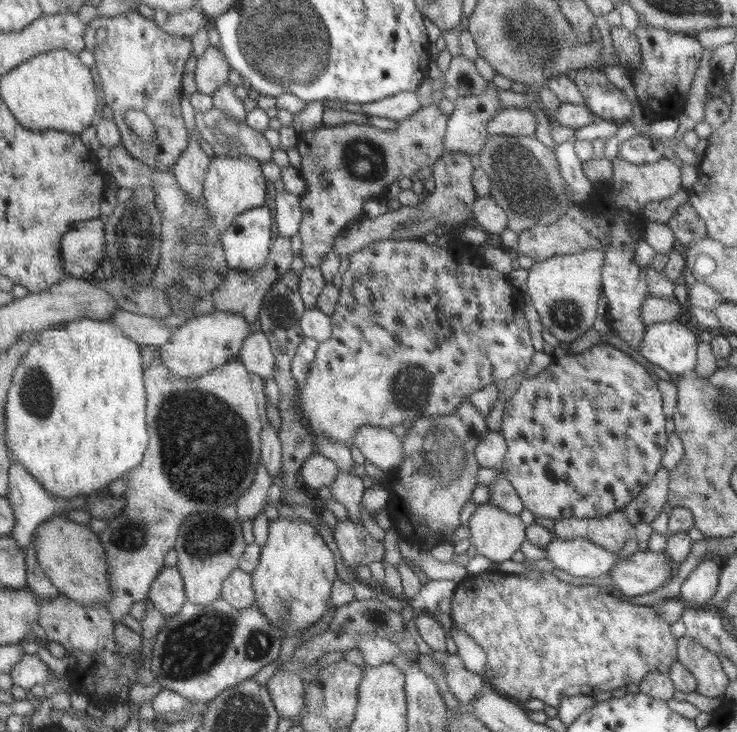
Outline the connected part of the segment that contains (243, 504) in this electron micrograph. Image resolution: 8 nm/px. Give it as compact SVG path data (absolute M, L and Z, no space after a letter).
M258 464L252 486L235 504L241 521L254 520L262 513L267 506L268 490L272 485L272 476L268 469L264 464Z

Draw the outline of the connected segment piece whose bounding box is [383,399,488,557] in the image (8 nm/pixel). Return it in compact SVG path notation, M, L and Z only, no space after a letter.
M467 399L464 403L461 403L461 406L456 408L454 412L446 415L436 415L433 417L422 417L412 421L412 426L407 430L407 433L403 437L404 445L405 445L405 460L400 464L400 466L396 468L392 468L392 470L387 473L390 474L388 478L385 478L383 481L383 487L385 490L388 490L390 494L389 498L389 510L390 515L393 520L393 527L398 529L398 533L401 537L404 537L406 540L411 540L412 542L416 542L418 547L420 548L420 552L424 551L426 556L431 556L430 551L432 551L433 547L438 546L441 542L448 541L451 544L451 538L448 540L448 537L454 534L460 526L462 526L462 520L460 519L460 511L462 508L470 502L472 497L472 493L476 488L476 483L478 483L478 469L480 469L481 465L478 464L476 458L476 448L478 441L480 439L485 438L485 434L488 431L487 422L485 420L485 416L482 416L481 412L478 412L478 409L474 407L474 405Z

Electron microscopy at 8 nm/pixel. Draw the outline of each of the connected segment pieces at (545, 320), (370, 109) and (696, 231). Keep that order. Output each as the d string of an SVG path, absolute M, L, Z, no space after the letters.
M590 249L535 261L529 268L525 298L536 308L541 324L560 342L572 343L594 326L602 293L600 284L604 266L604 249Z
M400 92L385 99L360 104L362 113L368 116L380 116L390 120L400 121L410 118L416 110L422 108L424 103L414 92Z
M688 202L676 208L667 225L674 232L675 242L678 247L688 247L690 241L707 236L705 222Z

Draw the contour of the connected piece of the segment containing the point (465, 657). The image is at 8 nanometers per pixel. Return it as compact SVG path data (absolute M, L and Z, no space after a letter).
M453 621L449 625L451 627L450 637L458 646L456 654L460 656L462 662L470 672L482 676L485 668L488 666L488 656L486 656L485 649L472 640L468 633L464 633L462 629L458 629Z

